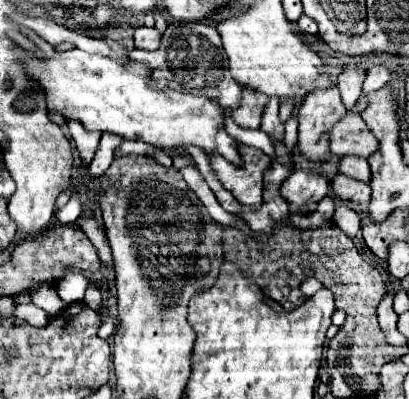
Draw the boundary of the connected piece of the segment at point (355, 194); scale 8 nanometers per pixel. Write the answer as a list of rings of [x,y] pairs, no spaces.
[[[337,174],[331,182],[331,188],[333,188],[333,194],[341,200],[351,200],[351,202],[357,202],[357,204],[365,204],[371,198],[371,186],[367,182],[349,178],[345,174]]]

